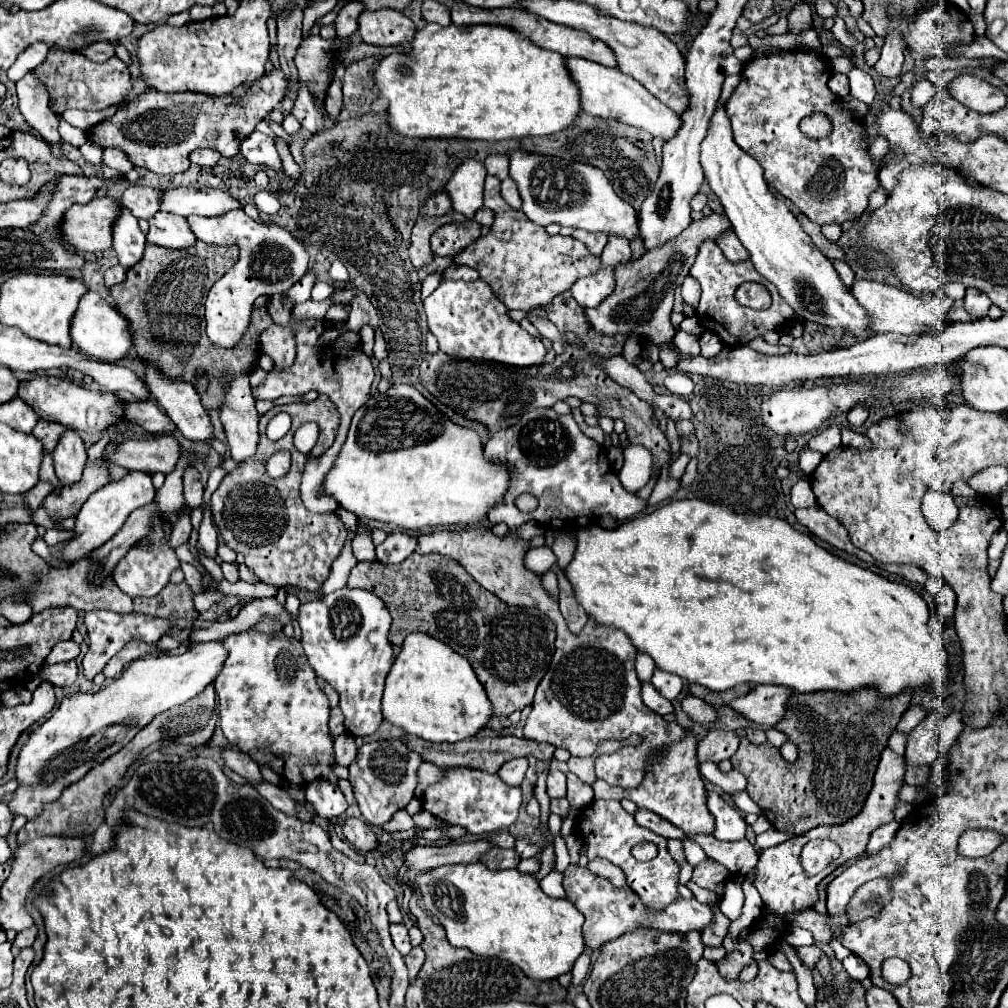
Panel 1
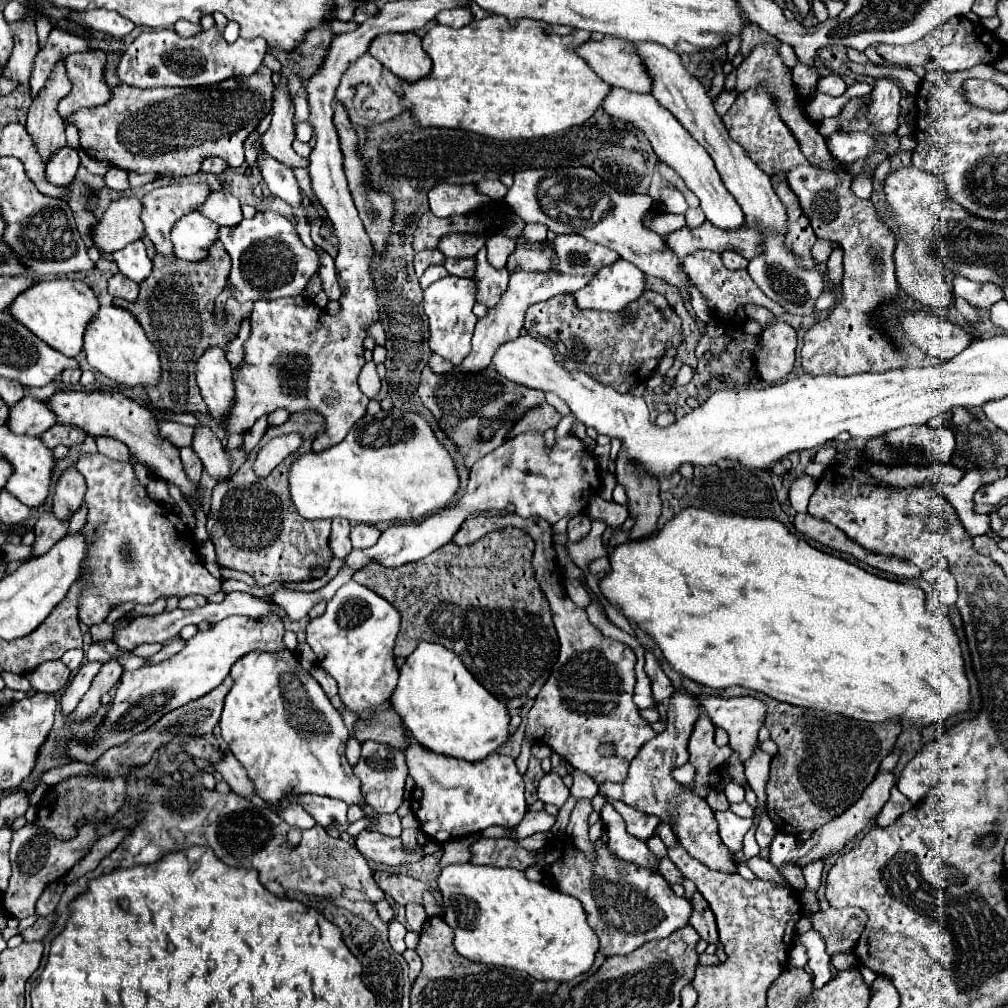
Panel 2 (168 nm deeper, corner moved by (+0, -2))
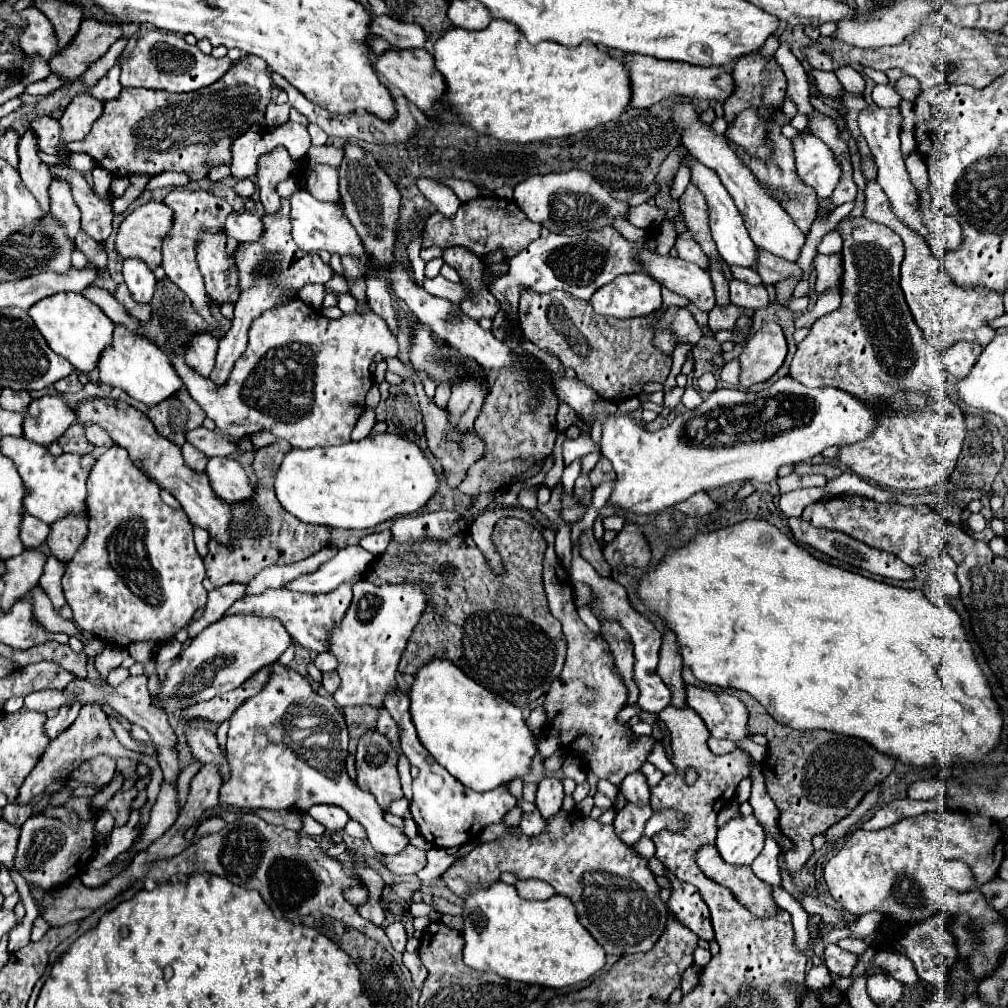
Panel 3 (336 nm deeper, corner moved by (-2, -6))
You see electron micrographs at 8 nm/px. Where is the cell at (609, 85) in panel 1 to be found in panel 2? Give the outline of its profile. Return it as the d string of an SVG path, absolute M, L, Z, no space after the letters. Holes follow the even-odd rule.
M611 87L609 95L601 103L601 109L605 113L609 113L611 117L645 133L645 137L651 141L657 157L663 163L667 163L685 181L685 185L699 197L701 209L713 225L717 225L721 229L737 229L743 225L745 215L743 215L739 203L733 199L733 195L721 183L719 171L715 169L711 155L685 131L685 127L681 127L681 123L673 117L671 111L667 111L665 107L661 107L655 101L653 95L637 95L635 91L625 91L623 87Z

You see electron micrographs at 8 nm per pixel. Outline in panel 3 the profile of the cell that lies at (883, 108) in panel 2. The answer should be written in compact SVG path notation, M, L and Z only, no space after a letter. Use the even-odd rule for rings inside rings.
M867 107L861 115L859 115L859 127L861 127L861 133L863 137L867 139L867 145L875 157L875 163L879 167L879 175L877 175L877 183L883 187L885 195L889 197L889 203L891 203L891 211L895 211L895 215L899 215L899 219L907 225L907 227L913 227L913 231L917 235L921 235L927 243L931 243L933 247L933 255L937 261L943 263L943 259L947 257L949 249L945 245L935 245L935 235L925 227L923 223L923 215L919 213L919 191L913 187L911 179L909 179L909 173L907 173L907 167L905 167L905 157L899 149L899 131L901 131L901 115L899 115L899 109L893 107L893 109L881 109L881 107Z

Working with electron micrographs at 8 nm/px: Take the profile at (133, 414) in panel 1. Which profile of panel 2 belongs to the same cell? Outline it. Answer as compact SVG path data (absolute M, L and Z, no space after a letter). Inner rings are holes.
M159 421L159 435L163 435L163 439L171 441L175 447L189 447L193 441L193 427L181 425L181 423L173 423L173 421Z

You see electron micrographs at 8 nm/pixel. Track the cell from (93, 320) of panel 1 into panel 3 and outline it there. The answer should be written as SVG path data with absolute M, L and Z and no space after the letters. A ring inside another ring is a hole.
M123 325L115 327L113 345L105 349L99 359L99 377L105 385L123 389L131 399L141 401L145 405L157 405L183 389L183 381L175 373L169 357L151 341L141 339L127 331Z

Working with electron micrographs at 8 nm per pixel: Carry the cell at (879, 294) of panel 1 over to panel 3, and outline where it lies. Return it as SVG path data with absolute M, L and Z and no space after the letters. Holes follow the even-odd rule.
M959 341L951 345L945 351L947 371L957 379L965 379L969 375L969 369L975 365L975 359L979 359L981 351L983 351L981 345L969 343L969 341Z

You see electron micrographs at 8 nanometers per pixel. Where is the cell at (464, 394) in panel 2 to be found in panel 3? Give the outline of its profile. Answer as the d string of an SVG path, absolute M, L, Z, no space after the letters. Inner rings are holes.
M421 381L415 383L415 389L417 389L417 397L419 397L419 405L421 405L421 413L423 413L427 445L429 445L431 453L441 461L443 475L445 475L445 479L447 479L447 485L449 485L451 489L455 489L455 487L463 481L467 469L469 469L477 459L483 457L483 441L481 441L479 437L475 437L473 433L467 433L467 435L461 435L461 437L453 437L447 411L445 411L445 409L439 409L439 407L425 395Z

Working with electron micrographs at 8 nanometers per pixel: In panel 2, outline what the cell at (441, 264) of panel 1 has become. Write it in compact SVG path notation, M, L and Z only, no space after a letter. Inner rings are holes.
M429 249L429 251L421 251L415 255L415 273L419 277L431 265L445 265L445 255L439 249Z

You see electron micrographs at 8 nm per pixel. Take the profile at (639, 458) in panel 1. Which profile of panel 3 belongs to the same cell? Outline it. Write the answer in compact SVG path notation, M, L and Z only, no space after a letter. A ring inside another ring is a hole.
M615 513L615 515L607 517L607 519L603 519L603 527L605 527L605 531L619 533L623 529L623 513Z

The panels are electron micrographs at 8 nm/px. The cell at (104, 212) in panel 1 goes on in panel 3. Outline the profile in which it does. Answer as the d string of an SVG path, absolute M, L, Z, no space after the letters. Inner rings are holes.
M145 203L129 213L117 233L115 249L119 255L143 259L153 271L161 265L161 245L171 233L173 211L165 203Z

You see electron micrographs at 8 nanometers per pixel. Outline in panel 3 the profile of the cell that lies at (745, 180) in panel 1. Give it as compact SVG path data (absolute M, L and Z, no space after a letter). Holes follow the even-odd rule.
M799 297L799 299L787 299L787 303L783 305L787 309L791 309L793 313L803 313L809 307L809 297Z

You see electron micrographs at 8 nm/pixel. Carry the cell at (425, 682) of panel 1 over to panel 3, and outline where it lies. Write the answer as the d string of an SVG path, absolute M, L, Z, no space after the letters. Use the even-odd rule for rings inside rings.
M433 659L421 667L409 697L419 741L465 787L491 791L531 771L537 745L521 709L477 685L451 661Z

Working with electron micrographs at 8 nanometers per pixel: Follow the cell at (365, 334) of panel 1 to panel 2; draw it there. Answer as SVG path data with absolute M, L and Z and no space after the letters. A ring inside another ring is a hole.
M367 361L361 369L361 375L359 375L359 387L361 391L369 397L369 399L375 399L375 395L379 393L381 389L381 381L379 381L379 375L375 371L375 363L373 361Z

